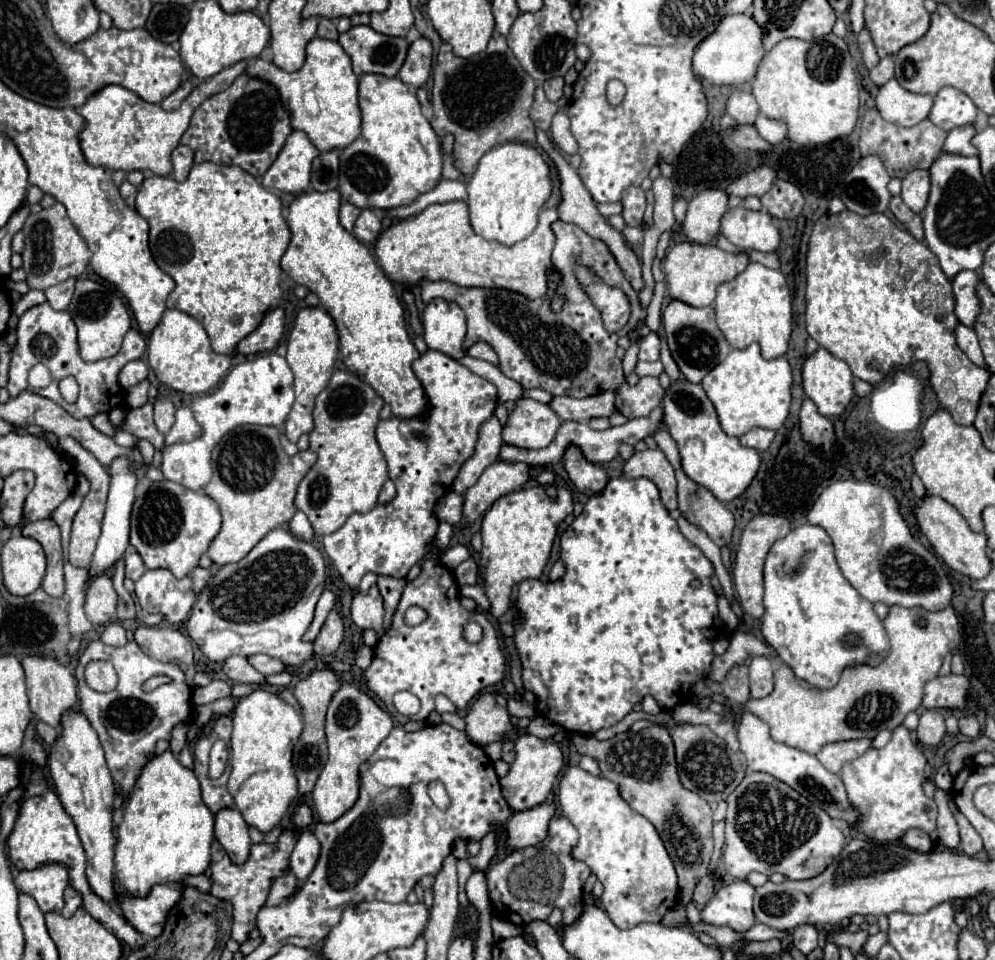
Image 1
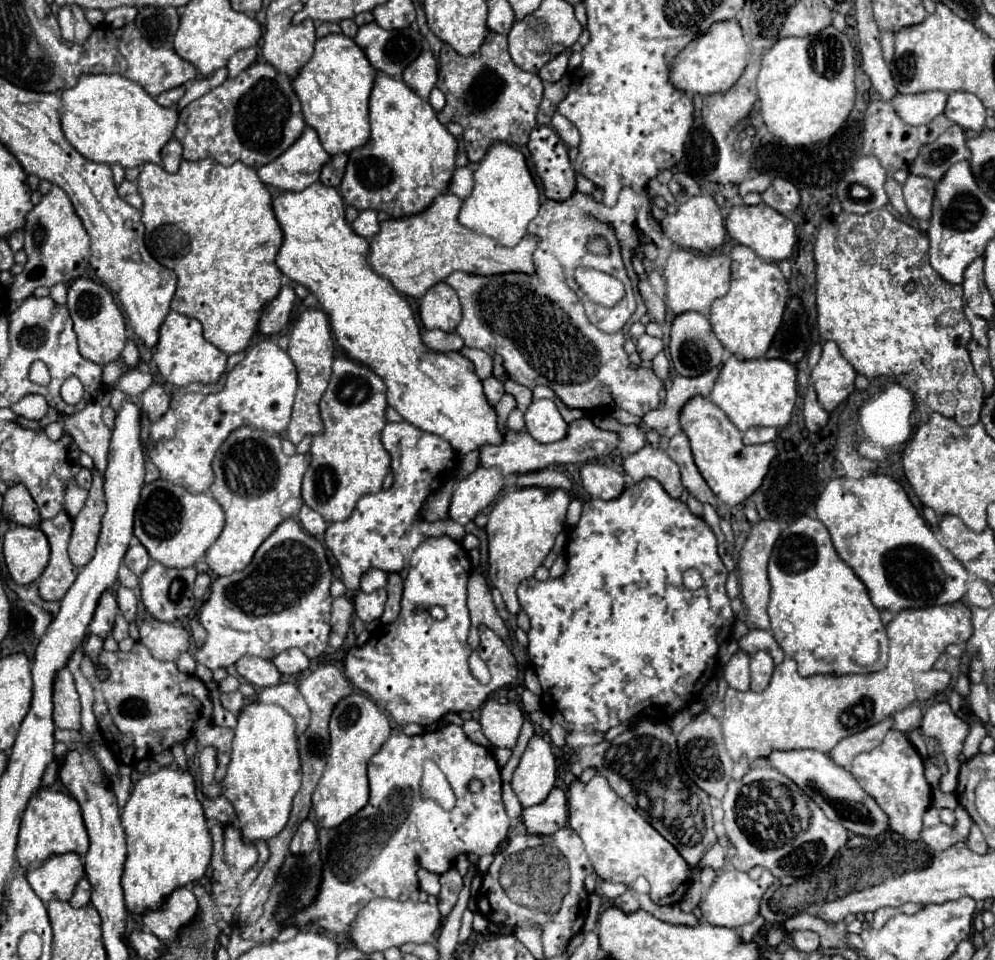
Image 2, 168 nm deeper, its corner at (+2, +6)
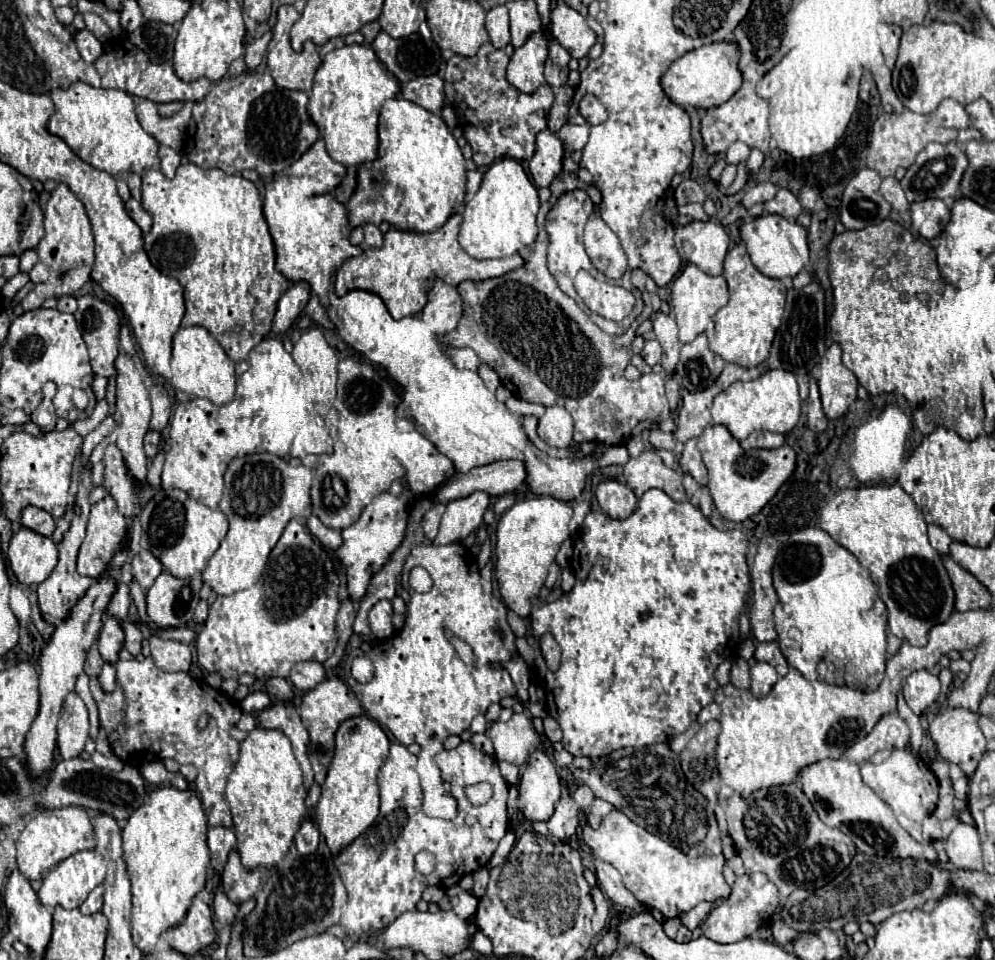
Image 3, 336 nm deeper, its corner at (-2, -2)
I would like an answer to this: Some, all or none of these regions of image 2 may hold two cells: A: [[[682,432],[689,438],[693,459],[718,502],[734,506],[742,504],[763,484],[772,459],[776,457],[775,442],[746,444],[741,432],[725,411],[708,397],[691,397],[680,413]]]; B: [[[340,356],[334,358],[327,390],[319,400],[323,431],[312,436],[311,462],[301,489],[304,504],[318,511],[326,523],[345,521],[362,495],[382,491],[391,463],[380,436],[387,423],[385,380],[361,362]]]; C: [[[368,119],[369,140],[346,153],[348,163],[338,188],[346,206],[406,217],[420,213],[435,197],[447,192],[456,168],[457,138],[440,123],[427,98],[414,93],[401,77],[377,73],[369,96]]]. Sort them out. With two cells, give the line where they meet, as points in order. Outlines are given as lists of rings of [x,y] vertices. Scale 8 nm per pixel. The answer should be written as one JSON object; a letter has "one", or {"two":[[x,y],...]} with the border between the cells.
{"A":"one","B":"one","C":"one"}

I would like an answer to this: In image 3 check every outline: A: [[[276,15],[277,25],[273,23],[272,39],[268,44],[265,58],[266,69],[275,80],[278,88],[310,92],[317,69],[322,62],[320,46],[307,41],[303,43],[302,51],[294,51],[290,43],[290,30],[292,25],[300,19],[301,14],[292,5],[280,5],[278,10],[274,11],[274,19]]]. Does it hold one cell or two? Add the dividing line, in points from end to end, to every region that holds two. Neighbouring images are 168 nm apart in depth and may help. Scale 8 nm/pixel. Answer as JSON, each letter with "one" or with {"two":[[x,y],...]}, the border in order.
{"A":"one"}

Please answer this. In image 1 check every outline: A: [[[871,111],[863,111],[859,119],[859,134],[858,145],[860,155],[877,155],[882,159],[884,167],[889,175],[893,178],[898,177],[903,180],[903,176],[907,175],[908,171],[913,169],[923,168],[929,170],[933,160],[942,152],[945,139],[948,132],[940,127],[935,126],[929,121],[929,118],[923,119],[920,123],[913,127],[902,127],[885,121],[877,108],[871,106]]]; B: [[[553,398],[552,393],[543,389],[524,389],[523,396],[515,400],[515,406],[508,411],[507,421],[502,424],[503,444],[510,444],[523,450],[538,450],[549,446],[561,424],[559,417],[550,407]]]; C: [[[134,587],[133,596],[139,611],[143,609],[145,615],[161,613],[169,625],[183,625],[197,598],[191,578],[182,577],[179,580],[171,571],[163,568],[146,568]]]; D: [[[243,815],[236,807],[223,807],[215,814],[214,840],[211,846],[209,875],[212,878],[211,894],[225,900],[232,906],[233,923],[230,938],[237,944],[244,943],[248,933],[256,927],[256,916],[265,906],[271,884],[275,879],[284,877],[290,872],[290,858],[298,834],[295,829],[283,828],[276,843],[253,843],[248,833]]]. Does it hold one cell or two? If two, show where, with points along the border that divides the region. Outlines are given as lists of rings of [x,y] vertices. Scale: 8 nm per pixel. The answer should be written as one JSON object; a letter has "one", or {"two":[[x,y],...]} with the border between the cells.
{"A":"one","B":{"two":[[523,396],[536,400],[549,404]]},"C":"one","D":{"two":[[214,840],[221,845],[226,855],[237,864],[243,862],[247,857],[251,843]]}}

